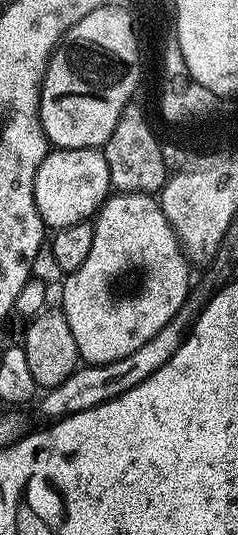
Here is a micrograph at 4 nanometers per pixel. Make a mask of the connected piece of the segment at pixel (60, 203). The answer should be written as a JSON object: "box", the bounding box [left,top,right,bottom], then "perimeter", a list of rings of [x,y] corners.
{"box":[33,148,112,230],"perimeter":[[[61,148],[48,151],[33,178],[37,214],[48,229],[58,230],[90,221],[112,191],[107,159],[97,148]]]}

